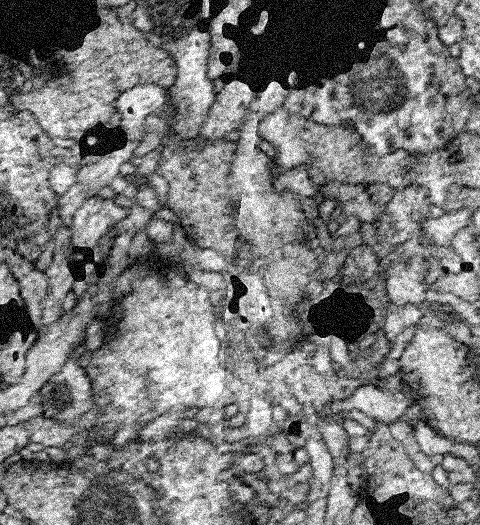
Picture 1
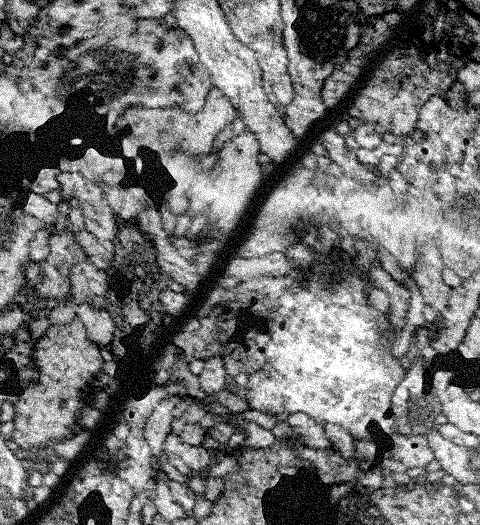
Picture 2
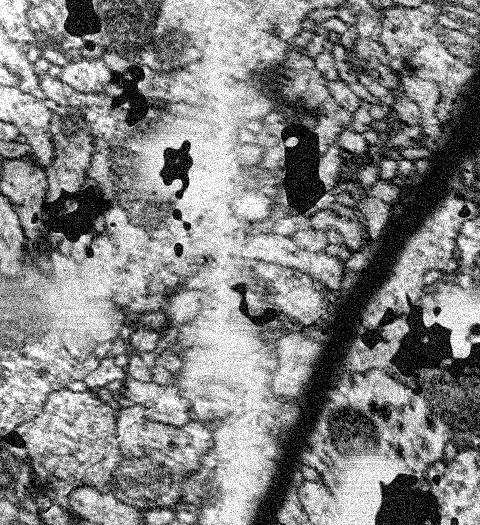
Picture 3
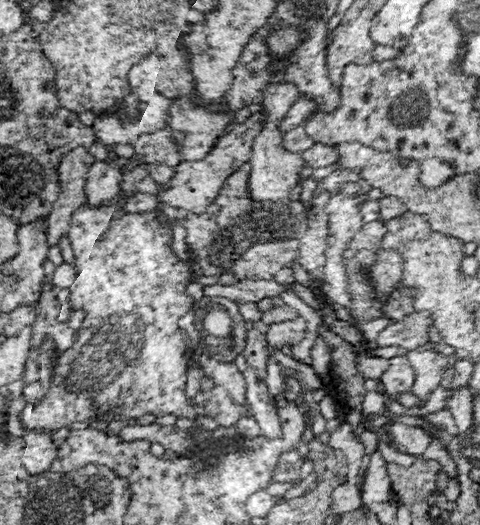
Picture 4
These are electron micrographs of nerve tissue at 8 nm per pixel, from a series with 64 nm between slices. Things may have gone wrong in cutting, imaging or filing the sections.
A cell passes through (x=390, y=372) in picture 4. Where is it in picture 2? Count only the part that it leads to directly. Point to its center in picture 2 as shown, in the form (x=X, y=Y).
(x=100, y=325)

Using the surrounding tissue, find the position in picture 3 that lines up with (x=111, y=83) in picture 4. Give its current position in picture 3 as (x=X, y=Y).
(x=98, y=417)

